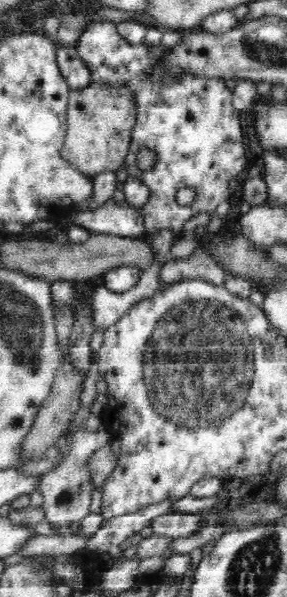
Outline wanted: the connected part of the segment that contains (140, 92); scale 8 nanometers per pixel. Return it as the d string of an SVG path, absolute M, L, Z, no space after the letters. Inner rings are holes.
M90 20L82 30L76 44L81 60L91 73L91 81L97 85L127 85L135 95L135 124L130 140L129 154L125 157L125 164L135 168L135 156L141 148L152 150L156 154L154 165L145 172L144 177L148 189L153 194L149 202L140 210L143 214L147 237L150 239L161 230L171 230L180 239L184 236L184 224L191 218L200 218L202 213L211 216L221 202L228 201L231 195L229 180L244 179L247 166L245 146L243 146L243 132L241 131L241 115L232 105L232 92L225 85L225 79L209 78L197 74L168 74L163 70L164 54L168 53L169 44L147 45L131 44L127 42L116 29L115 21ZM180 188L195 188L195 200L189 206L179 206L176 194Z

